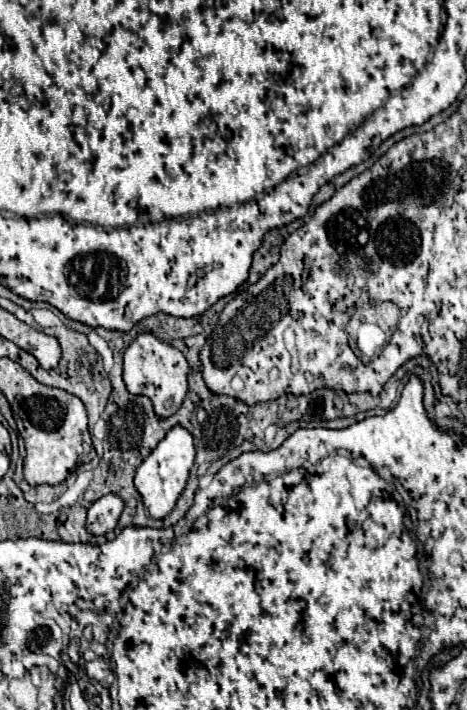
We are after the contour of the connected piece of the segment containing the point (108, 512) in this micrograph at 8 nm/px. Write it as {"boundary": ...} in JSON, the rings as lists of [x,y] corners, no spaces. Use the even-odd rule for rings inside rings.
{"boundary":[[[108,493],[92,503],[88,509],[88,531],[94,535],[106,535],[118,523],[124,509],[124,501],[116,493]]]}

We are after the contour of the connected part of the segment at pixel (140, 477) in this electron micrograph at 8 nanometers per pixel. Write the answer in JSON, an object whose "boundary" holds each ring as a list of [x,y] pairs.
{"boundary":[[[174,425],[166,433],[166,437],[156,445],[156,449],[152,449],[152,453],[142,461],[134,477],[134,485],[140,491],[144,505],[154,519],[164,519],[174,509],[176,499],[188,481],[192,465],[194,465],[194,439],[182,425]]]}

